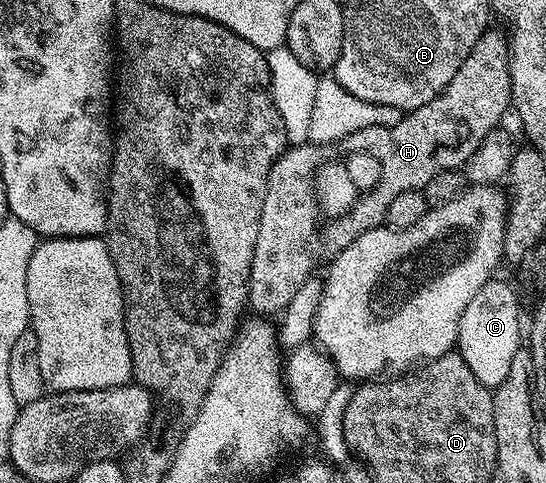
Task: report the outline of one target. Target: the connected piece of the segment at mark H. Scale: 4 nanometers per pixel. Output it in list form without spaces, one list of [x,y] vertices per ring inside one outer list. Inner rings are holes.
[[[489,28],[478,38],[446,89],[430,102],[405,113],[396,126],[367,127],[356,132],[354,138],[343,141],[345,153],[364,151],[376,154],[380,163],[380,180],[375,188],[359,197],[345,216],[328,224],[324,248],[329,257],[336,257],[350,246],[350,242],[381,227],[387,221],[390,202],[394,202],[398,194],[419,192],[438,173],[461,169],[486,134],[499,127],[505,112],[507,114],[511,107],[511,98],[507,35]]]

